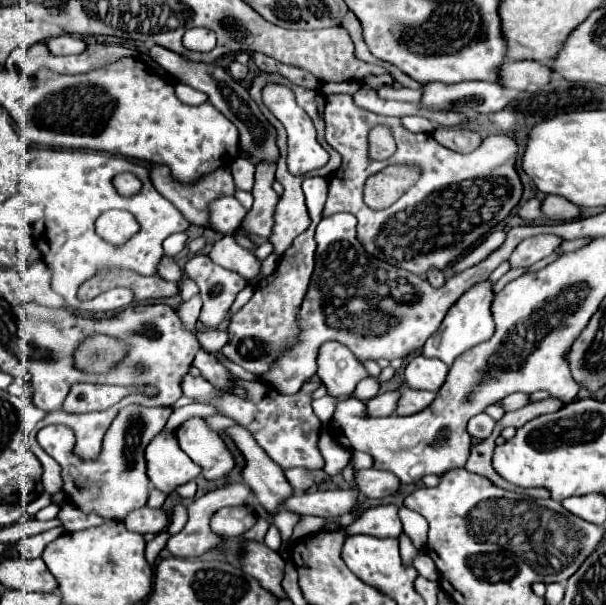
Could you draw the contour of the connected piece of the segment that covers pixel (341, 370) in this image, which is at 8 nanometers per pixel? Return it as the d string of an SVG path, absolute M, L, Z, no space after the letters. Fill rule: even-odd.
M327 342L319 350L317 364L317 376L325 384L327 394L337 398L347 398L355 390L357 382L369 376L367 370L357 364L355 356L337 342Z

